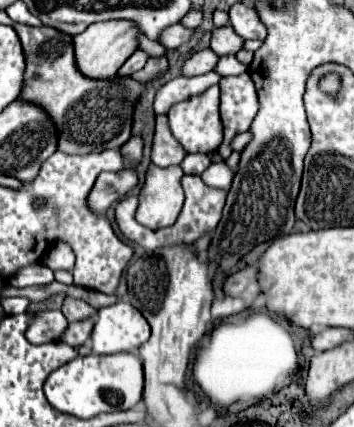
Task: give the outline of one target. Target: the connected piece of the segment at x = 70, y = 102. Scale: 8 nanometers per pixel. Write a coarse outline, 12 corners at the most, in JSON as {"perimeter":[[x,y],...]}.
{"perimeter":[[16,24],[18,100],[42,106],[58,150],[90,154],[130,138],[144,84],[98,82],[72,36]]}

